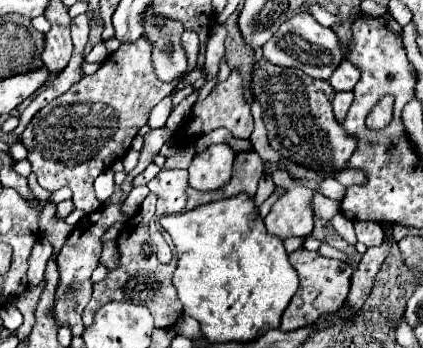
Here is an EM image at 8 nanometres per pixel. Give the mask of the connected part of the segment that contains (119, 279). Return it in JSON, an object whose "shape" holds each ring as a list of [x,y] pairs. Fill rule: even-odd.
{"shape":[[[149,192],[149,196],[141,204],[139,212],[125,222],[125,226],[117,238],[117,246],[121,252],[121,268],[115,272],[109,272],[103,282],[97,282],[93,286],[93,298],[91,298],[89,306],[83,310],[85,328],[93,322],[93,314],[99,310],[99,304],[105,304],[109,300],[147,306],[155,318],[157,328],[169,328],[181,316],[181,302],[177,300],[175,288],[171,284],[173,270],[177,268],[177,258],[173,256],[173,260],[169,264],[161,264],[149,244],[149,222],[155,216],[155,204],[157,204],[157,196],[153,192]]]}

